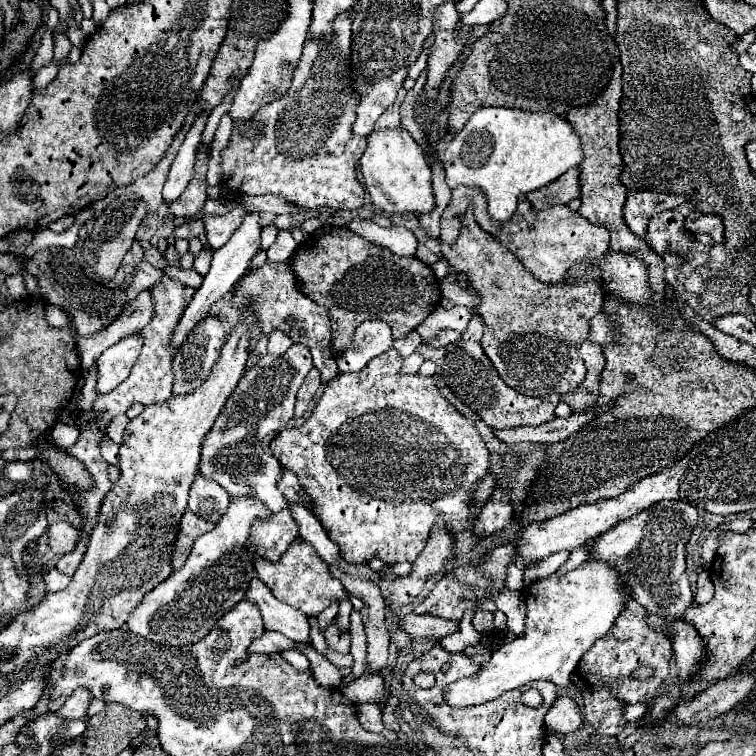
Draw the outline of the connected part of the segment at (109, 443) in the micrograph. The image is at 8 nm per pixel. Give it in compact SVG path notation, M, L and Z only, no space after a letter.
M110 437L102 441L100 445L102 449L102 457L108 461L108 463L118 463L118 443L114 443Z

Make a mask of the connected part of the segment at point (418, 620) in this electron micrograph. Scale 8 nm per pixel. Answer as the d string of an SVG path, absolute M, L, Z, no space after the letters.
M414 613L404 615L398 627L412 637L436 637L436 639L442 639L458 631L456 621L446 621L446 619L432 617L432 615L414 615Z

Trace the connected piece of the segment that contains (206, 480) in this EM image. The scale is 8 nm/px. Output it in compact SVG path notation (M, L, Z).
M198 471L190 487L190 499L188 499L190 511L210 523L218 523L224 511L228 509L228 503L230 495L216 481Z

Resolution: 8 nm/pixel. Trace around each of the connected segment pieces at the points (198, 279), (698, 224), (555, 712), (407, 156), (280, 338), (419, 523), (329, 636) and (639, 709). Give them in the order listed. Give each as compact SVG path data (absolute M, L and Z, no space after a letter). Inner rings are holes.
M166 267L164 271L166 271L168 277L176 279L176 281L180 281L182 285L192 287L192 289L198 289L200 283L202 283L202 275L196 273L196 269L188 269L188 271L184 271L184 269L178 269L178 267Z
M702 215L700 219L696 221L690 221L688 219L688 229L692 229L694 233L708 233L714 243L722 243L724 241L724 225L720 221L718 215Z
M568 695L558 697L556 703L550 707L550 711L546 713L544 721L546 727L554 733L576 733L582 725L578 703Z
M388 127L372 131L366 141L368 147L360 157L360 171L372 203L390 213L430 213L434 209L432 169L412 135L404 127Z
M274 331L274 333L270 333L270 337L268 337L268 353L272 353L272 355L282 355L282 353L286 353L286 349L292 345L292 339L286 335L286 333L282 333L282 331Z
M390 349L390 351L374 357L362 371L358 371L358 373L342 373L342 375L334 377L326 385L326 391L320 397L318 405L314 407L312 415L300 427L282 429L272 439L270 451L280 461L282 467L286 467L286 469L296 473L296 477L300 481L300 487L302 487L302 495L308 497L308 501L310 501L310 511L316 515L316 519L324 527L324 531L330 537L330 541L334 541L338 545L340 555L344 557L344 561L348 561L348 563L370 563L374 557L380 557L388 565L394 565L394 563L400 563L400 561L414 561L420 555L420 551L424 549L424 545L428 543L432 525L444 523L448 533L452 535L452 555L448 557L446 567L452 569L452 567L460 567L460 565L480 565L488 557L488 549L490 547L484 547L484 543L474 533L474 527L476 527L478 515L480 515L480 507L474 503L474 491L476 491L478 483L490 471L490 453L488 453L486 445L480 441L480 435L478 435L474 423L468 421L464 415L460 415L440 395L440 391L436 389L432 377L400 375L400 367L402 367L402 357L394 349Z
M334 623L324 631L324 637L326 637L326 643L332 651L338 651L338 653L344 653L344 655L350 653L350 635L340 633Z
M624 705L624 717L626 721L638 721L646 713L648 705Z

